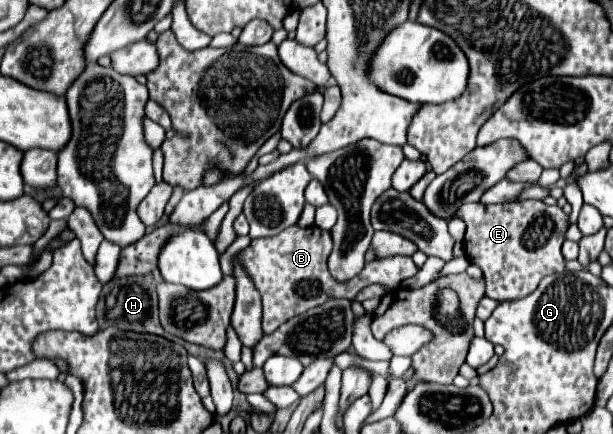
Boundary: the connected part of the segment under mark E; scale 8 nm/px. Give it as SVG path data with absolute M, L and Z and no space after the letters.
M533 199L499 205L467 203L457 211L457 215L467 223L463 241L465 253L485 275L487 297L499 303L521 299L533 293L545 275L565 271L561 245L565 241L565 231L569 229L569 215L559 205L551 207Z

